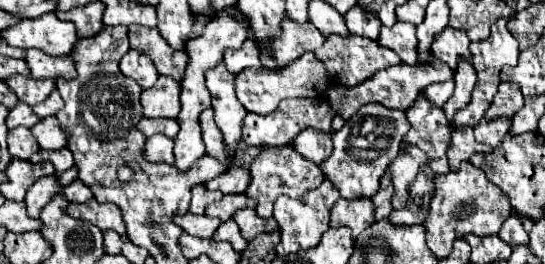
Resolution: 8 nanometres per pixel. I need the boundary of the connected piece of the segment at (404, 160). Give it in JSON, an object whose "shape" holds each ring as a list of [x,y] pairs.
{"shape":[[[410,146],[406,154],[398,154],[398,158],[390,164],[388,172],[392,174],[394,182],[394,196],[392,196],[392,206],[402,208],[408,200],[408,186],[412,184],[412,178],[418,174],[420,166],[426,164],[426,156],[422,152],[414,152]]]}

